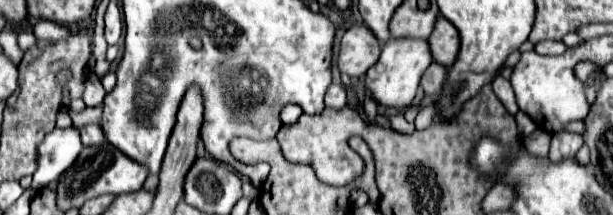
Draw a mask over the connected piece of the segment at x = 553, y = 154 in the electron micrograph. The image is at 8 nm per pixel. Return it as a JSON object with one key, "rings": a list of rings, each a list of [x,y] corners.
{"rings":[[[558,131],[552,133],[552,143],[550,143],[550,161],[564,161],[564,159],[574,159],[578,149],[582,147],[584,139],[578,133],[566,133]]]}

